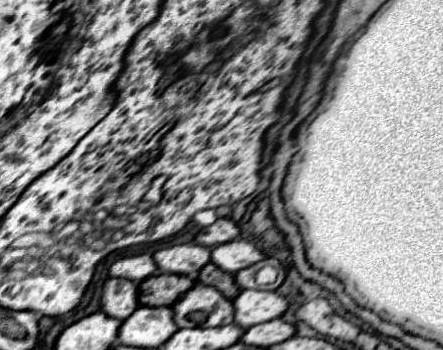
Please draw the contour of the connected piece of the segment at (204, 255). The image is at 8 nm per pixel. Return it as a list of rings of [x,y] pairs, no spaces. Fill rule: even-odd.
[[[184,243],[174,245],[156,251],[154,263],[162,273],[176,273],[176,275],[196,275],[198,269],[202,269],[210,261],[210,249],[196,245],[196,243]]]

